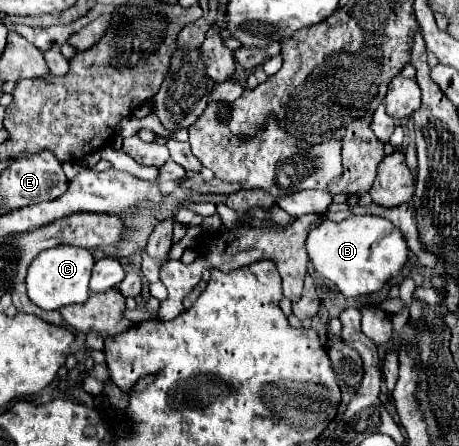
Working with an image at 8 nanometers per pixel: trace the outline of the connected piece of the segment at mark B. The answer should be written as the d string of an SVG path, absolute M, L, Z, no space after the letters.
M351 215L339 223L323 221L307 237L307 253L315 271L333 281L345 297L359 297L379 291L401 273L407 263L409 247L399 227L375 215Z

